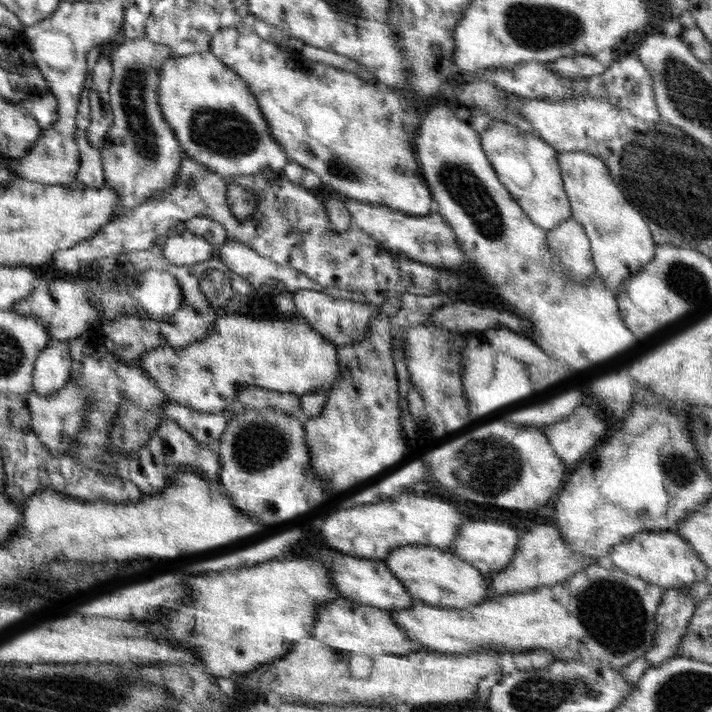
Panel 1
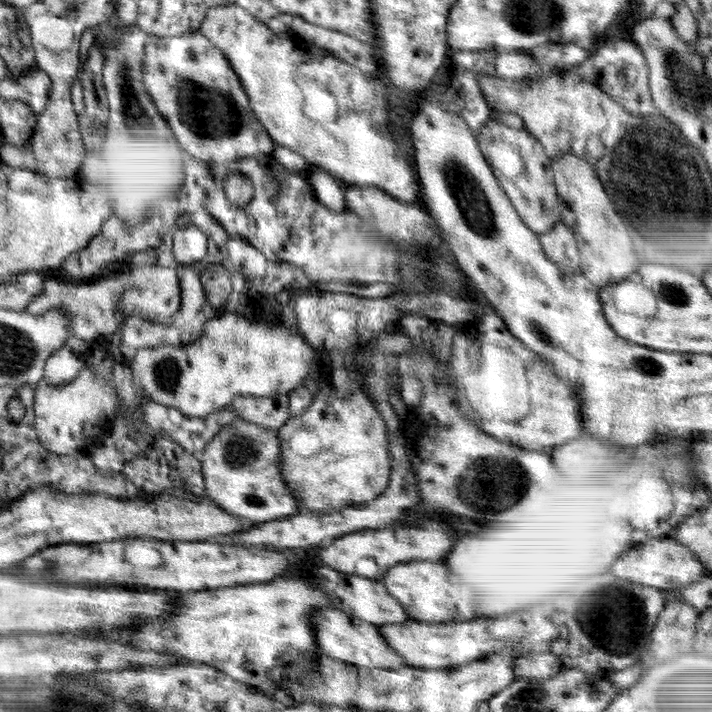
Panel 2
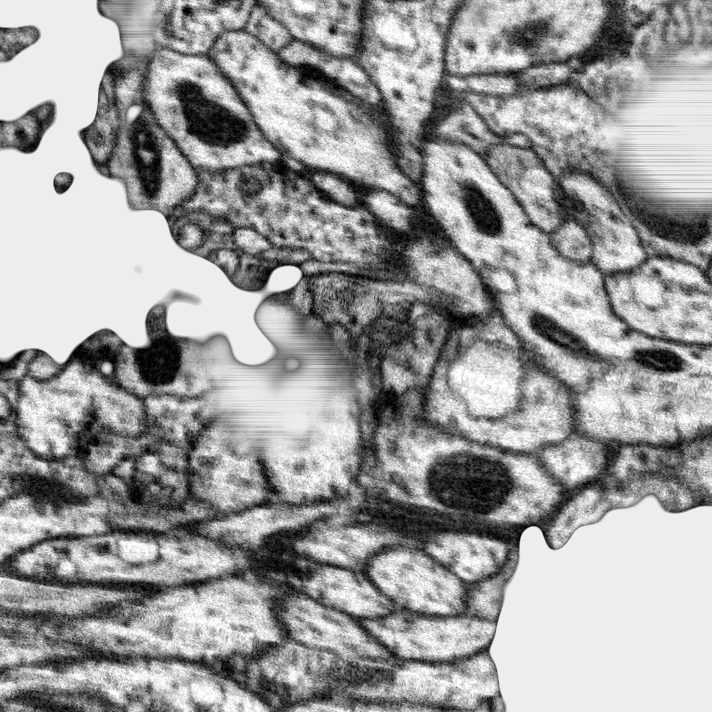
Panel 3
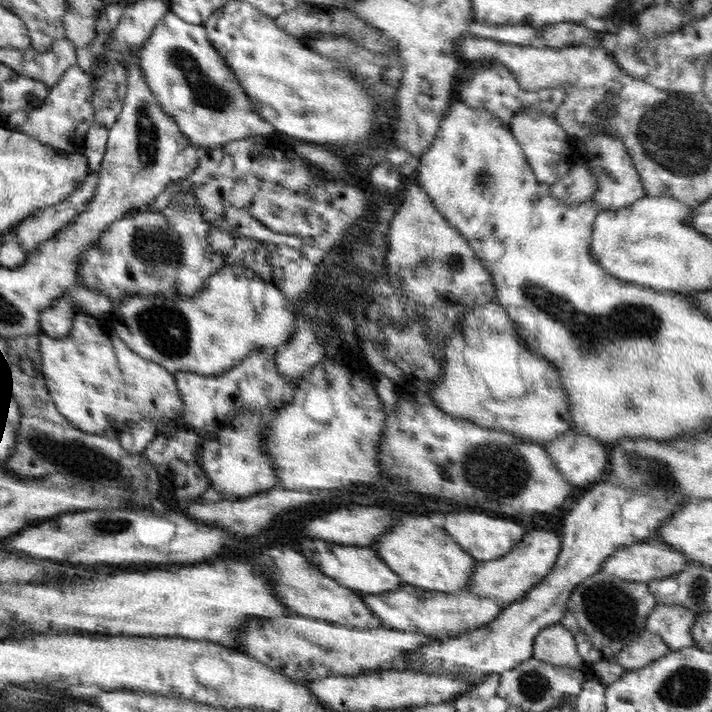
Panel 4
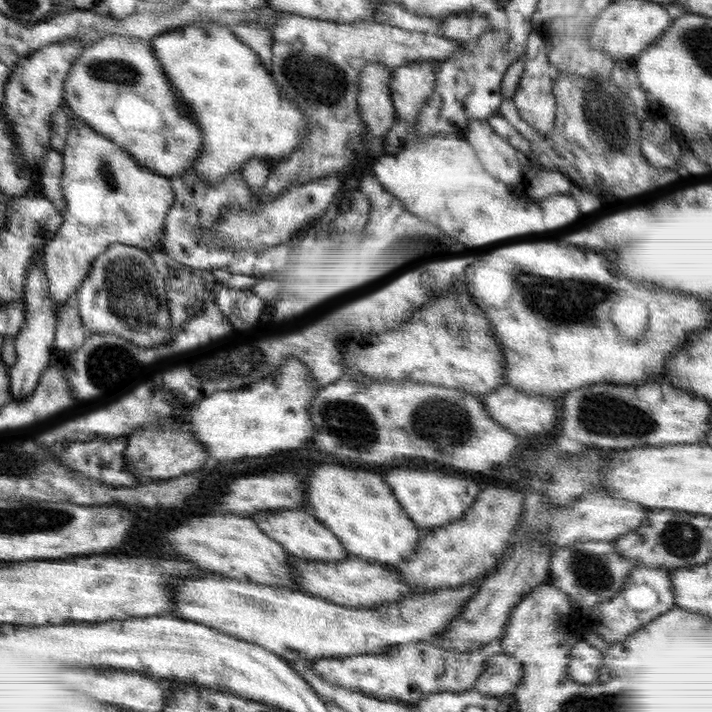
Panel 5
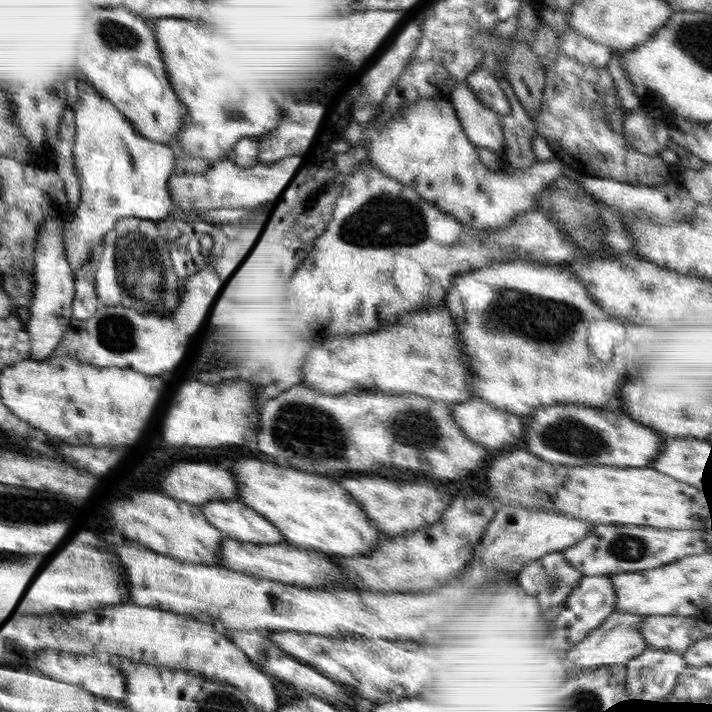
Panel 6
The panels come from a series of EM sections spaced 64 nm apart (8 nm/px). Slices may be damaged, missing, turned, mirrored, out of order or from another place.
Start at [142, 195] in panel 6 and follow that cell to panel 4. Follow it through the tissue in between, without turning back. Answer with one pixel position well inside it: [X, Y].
[145, 153]

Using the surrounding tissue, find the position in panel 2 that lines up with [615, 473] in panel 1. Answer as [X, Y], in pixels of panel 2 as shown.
[627, 488]

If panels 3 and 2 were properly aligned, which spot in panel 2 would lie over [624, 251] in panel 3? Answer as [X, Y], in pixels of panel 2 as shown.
[615, 258]

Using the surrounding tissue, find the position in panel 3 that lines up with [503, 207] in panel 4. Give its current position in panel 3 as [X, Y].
[508, 245]

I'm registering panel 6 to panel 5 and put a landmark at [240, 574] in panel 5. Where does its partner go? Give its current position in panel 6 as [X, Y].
[194, 558]

